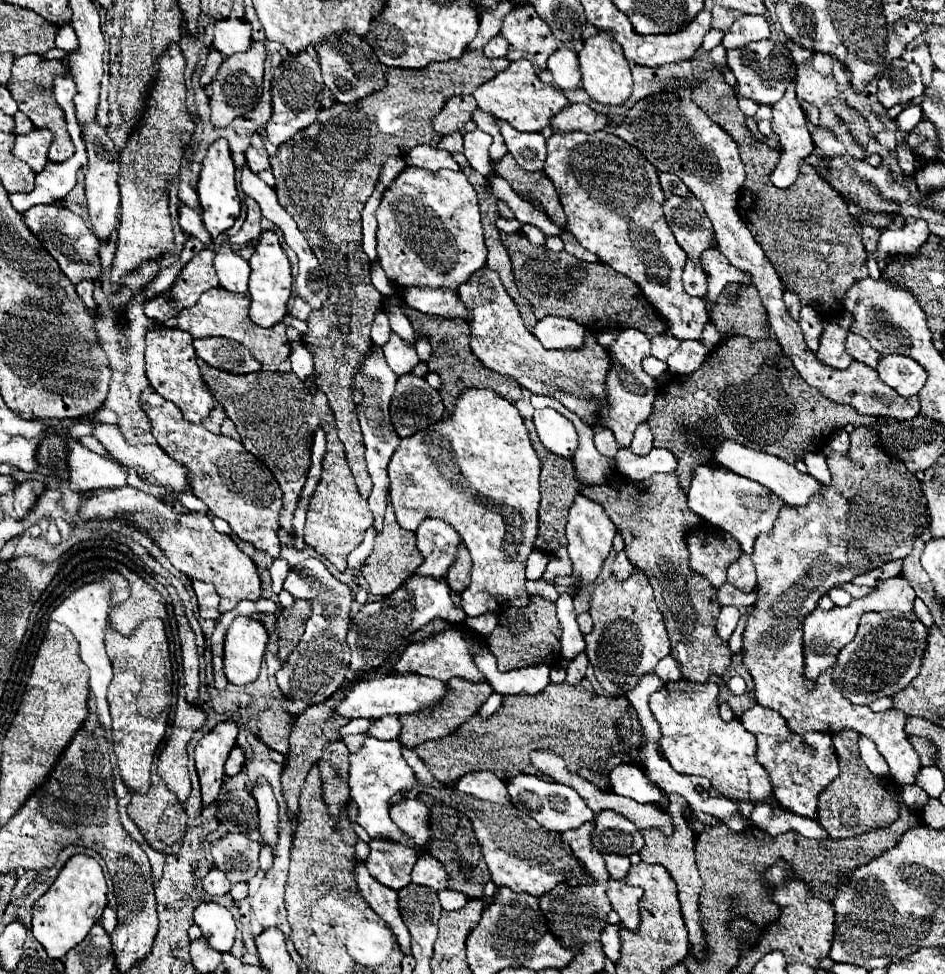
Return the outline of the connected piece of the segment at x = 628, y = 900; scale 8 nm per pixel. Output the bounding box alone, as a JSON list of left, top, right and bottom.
[607,880,643,930]

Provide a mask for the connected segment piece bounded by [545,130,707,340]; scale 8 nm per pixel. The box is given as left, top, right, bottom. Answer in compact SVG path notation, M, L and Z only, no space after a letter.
M605 130L593 134L553 134L547 138L547 150L549 152L545 160L545 174L557 188L559 200L567 216L567 230L579 240L579 244L591 250L599 258L599 262L633 280L641 288L643 296L653 304L653 308L665 318L667 328L675 338L697 340L703 332L703 326L707 324L703 298L693 298L685 292L682 273L687 254L675 242L675 236L663 216L665 196L657 178L657 168L635 146Z

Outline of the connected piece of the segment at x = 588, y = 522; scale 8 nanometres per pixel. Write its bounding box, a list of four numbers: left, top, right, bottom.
[567,494,617,590]

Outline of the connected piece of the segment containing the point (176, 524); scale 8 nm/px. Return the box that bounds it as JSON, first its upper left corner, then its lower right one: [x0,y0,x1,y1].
[79,486,259,612]

